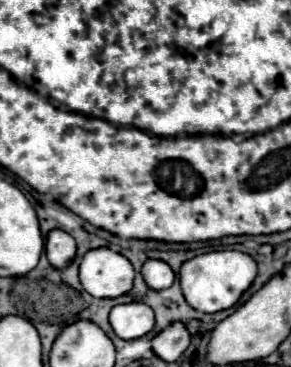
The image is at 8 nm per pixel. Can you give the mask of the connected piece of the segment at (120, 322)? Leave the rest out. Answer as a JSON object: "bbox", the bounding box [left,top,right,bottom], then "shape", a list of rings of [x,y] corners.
{"bbox":[110,301,154,339],"shape":[[[142,301],[116,305],[110,311],[110,325],[120,339],[138,339],[152,331],[154,311]]]}

